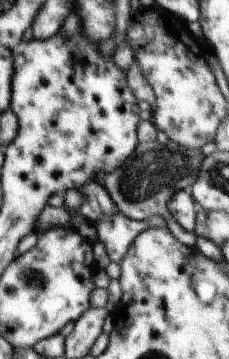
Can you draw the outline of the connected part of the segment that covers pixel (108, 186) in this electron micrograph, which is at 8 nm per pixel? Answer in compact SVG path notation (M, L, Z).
M170 142L168 145L142 143L124 165L104 178L104 187L109 192L116 210L134 220L150 219L154 215L167 220L170 232L187 247L196 246L197 236L194 232L184 230L166 210L170 197L178 191L190 192L191 184L198 176L198 169L205 156L200 148L186 148Z

